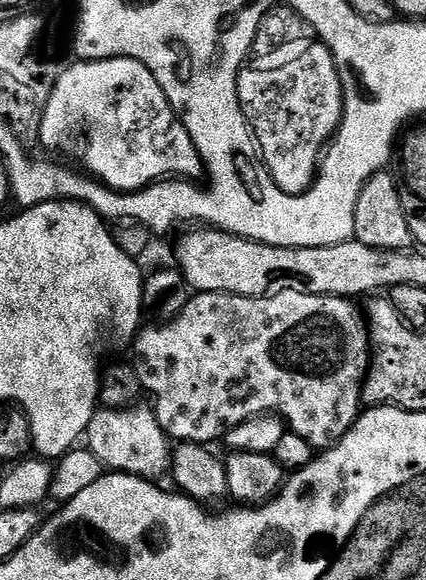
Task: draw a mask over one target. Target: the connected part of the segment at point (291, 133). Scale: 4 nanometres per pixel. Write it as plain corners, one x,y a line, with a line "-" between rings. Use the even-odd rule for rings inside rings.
314,43
303,56
281,69
255,71
250,67
244,68
237,76
237,94
250,132
258,144
258,152
274,183
285,194
297,196
305,193
316,180
317,164
325,146
341,125
344,101
341,76
333,53
325,45

